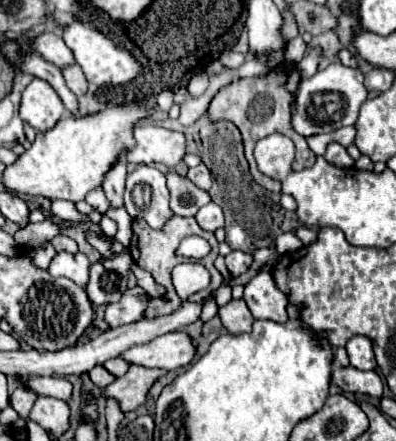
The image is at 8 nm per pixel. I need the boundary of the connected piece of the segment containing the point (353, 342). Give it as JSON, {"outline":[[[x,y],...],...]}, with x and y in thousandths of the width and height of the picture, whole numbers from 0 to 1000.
{"outline":[[[896,760],[891,769],[881,769],[876,800],[881,800],[886,828],[912,837],[912,841],[937,841],[952,828],[947,805],[942,805],[942,778],[922,760]]]}

